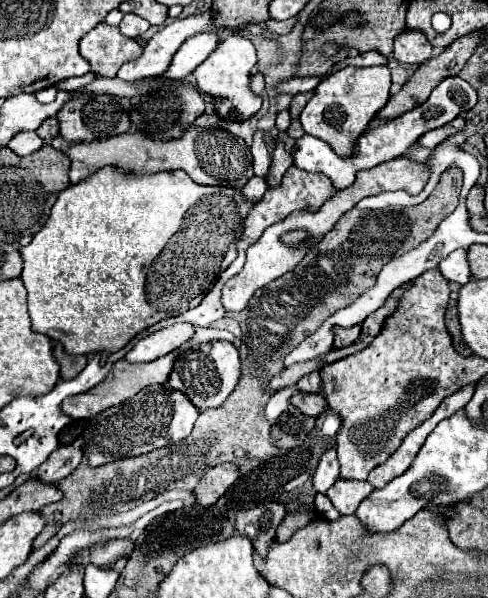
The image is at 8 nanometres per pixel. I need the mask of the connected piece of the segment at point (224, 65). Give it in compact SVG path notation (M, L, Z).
M235 33L229 35L225 41L221 41L217 45L217 49L193 71L195 83L197 87L211 95L217 103L215 113L219 115L221 121L243 121L254 116L261 109L261 97L255 95L249 87L249 79L251 79L251 71L257 63L257 53L255 53L255 45L245 39L243 35Z

